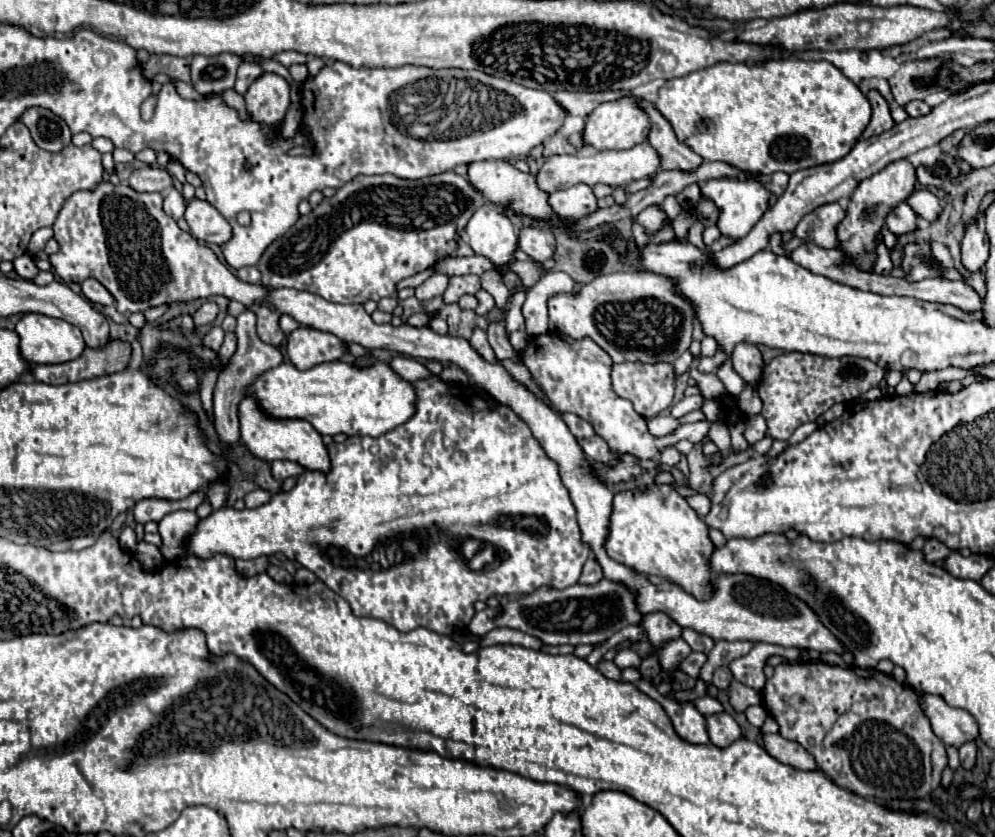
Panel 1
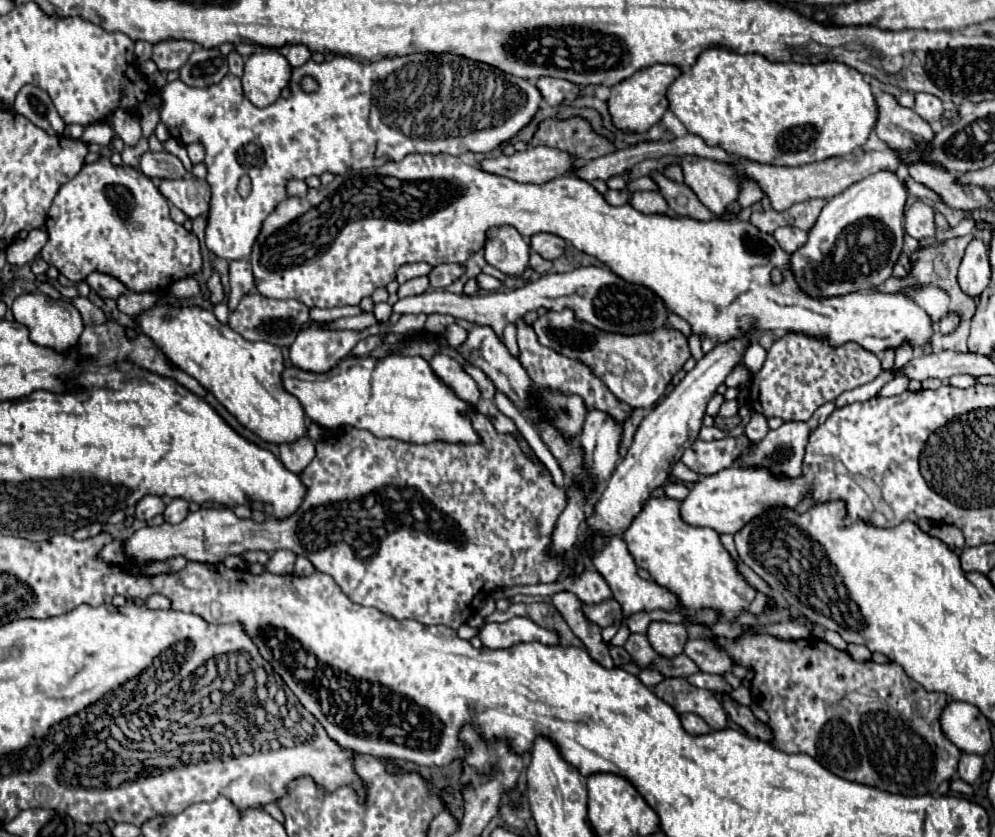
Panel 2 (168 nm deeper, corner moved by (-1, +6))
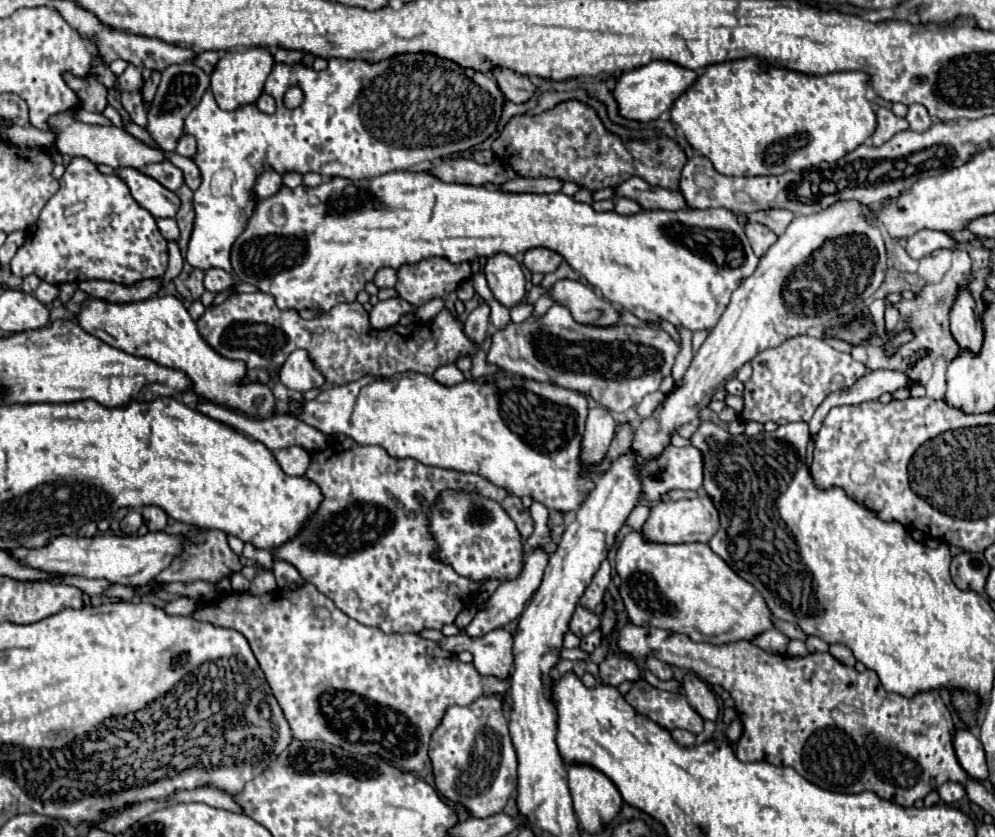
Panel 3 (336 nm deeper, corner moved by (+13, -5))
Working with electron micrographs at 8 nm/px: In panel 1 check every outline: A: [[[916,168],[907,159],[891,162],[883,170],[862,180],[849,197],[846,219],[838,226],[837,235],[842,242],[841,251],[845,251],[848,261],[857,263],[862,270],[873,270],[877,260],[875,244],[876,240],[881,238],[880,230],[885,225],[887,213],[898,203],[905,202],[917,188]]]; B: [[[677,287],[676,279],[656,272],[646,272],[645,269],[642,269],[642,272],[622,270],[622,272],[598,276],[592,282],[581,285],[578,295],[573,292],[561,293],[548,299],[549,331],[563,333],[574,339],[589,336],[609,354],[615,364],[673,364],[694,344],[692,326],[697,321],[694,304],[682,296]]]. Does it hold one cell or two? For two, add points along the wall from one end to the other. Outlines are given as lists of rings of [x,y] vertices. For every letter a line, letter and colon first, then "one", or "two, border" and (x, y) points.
A: one
B: one

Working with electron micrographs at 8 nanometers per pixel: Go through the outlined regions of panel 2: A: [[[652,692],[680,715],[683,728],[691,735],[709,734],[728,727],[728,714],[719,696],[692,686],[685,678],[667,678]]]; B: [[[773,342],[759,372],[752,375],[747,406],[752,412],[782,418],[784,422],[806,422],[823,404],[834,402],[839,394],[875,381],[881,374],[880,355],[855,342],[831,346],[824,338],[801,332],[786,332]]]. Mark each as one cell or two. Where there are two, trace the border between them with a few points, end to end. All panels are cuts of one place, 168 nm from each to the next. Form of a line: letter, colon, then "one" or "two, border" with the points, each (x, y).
A: two, border (679, 714), (687, 712), (696, 713), (712, 730)
B: one

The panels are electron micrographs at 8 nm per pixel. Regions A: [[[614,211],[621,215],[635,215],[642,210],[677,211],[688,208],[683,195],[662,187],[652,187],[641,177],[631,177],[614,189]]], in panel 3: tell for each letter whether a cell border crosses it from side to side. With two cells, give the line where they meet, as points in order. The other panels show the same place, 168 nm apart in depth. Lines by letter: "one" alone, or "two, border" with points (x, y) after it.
A: two, border (616, 196), (632, 198), (642, 209)

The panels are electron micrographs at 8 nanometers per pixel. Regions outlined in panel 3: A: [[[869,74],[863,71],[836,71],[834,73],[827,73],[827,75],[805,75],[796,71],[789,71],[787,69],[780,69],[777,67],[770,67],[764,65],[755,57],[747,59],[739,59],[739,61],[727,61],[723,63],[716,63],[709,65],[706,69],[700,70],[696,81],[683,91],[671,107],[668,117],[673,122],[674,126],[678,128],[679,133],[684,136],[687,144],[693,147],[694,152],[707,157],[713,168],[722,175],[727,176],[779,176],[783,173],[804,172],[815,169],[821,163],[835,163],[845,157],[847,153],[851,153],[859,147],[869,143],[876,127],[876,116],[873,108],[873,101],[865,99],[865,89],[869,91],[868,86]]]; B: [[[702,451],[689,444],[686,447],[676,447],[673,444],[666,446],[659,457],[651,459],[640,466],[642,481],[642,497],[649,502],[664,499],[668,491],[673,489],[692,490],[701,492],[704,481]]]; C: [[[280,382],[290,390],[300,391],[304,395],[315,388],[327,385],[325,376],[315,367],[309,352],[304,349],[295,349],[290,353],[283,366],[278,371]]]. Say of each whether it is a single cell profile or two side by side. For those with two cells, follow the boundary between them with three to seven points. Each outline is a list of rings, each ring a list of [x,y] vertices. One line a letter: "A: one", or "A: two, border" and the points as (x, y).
A: one
B: one
C: one

